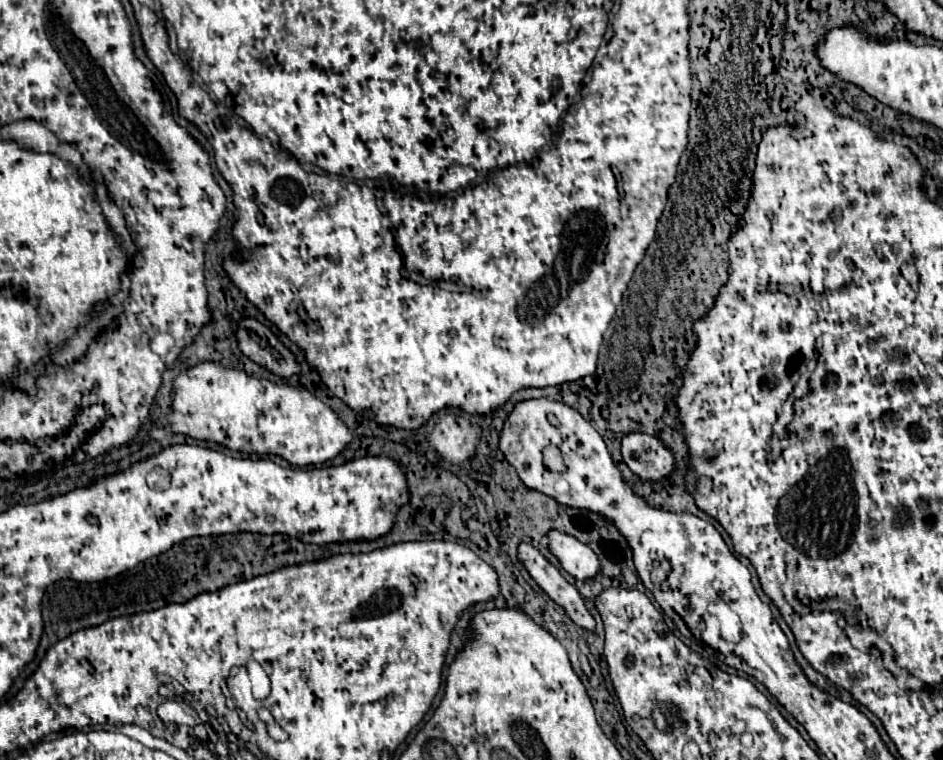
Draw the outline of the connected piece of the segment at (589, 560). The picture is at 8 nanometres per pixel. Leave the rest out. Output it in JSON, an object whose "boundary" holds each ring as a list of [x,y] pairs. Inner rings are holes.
{"boundary":[[[547,531],[547,547],[549,551],[559,559],[561,567],[571,573],[575,579],[585,581],[597,575],[599,571],[599,559],[597,555],[591,551],[591,547],[587,547],[585,543],[577,541],[573,535],[567,535],[563,531]]]}

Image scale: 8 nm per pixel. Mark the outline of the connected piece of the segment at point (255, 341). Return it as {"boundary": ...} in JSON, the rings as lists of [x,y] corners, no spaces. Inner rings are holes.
{"boundary":[[[243,319],[237,339],[239,339],[239,349],[257,365],[269,369],[271,373],[283,379],[301,373],[301,365],[297,363],[295,355],[263,323],[255,319]]]}

